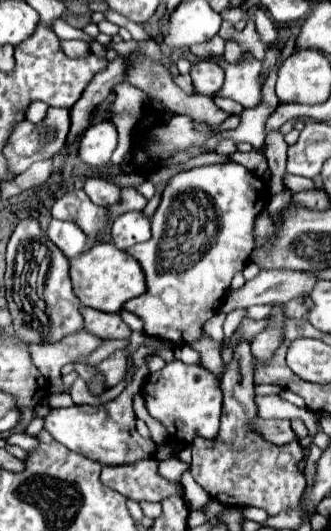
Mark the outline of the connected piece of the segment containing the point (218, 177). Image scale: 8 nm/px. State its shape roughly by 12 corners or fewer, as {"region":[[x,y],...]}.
{"region":[[176,173],[128,253],[144,331],[196,343],[254,247],[268,185]]}

